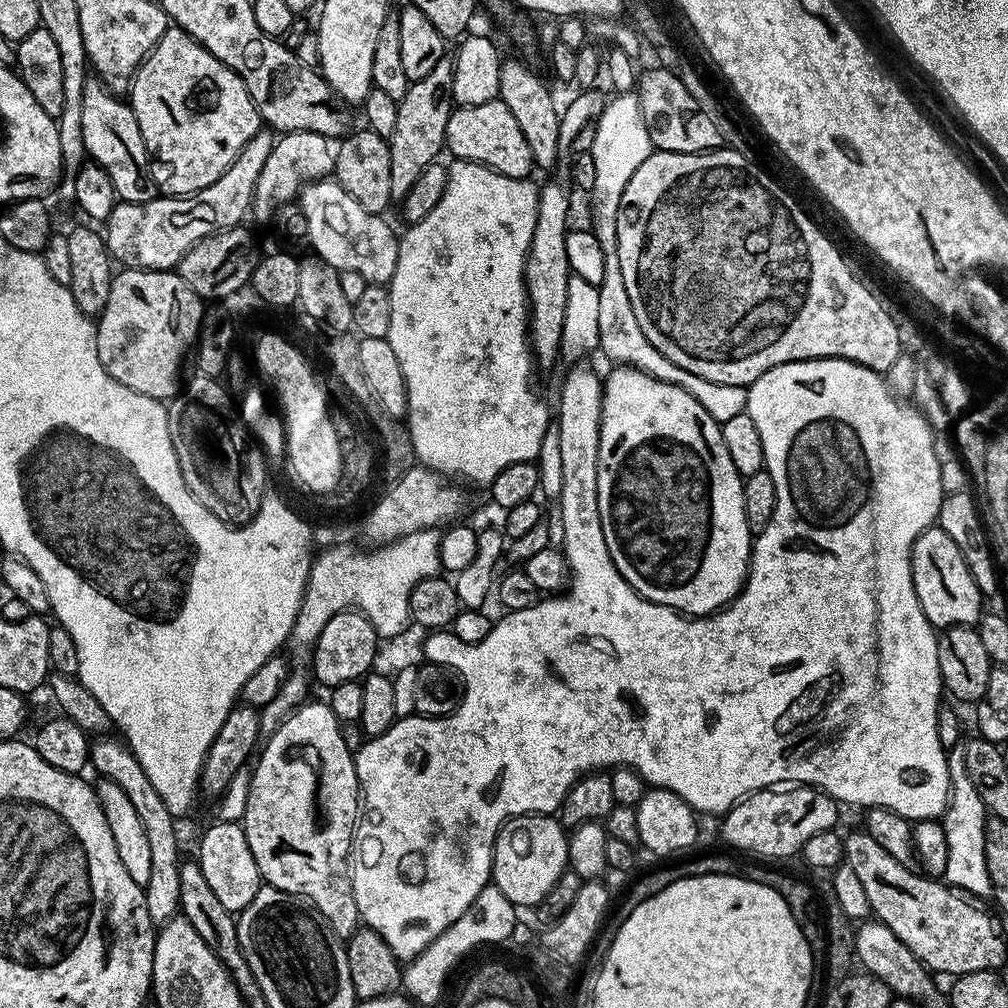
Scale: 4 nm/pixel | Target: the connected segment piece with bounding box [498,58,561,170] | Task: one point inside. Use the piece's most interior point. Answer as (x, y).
(523, 92)

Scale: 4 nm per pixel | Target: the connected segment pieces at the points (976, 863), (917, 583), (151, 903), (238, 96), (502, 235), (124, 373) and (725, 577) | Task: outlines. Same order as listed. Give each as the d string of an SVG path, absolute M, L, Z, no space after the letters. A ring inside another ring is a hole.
M959 743L947 749L948 757L948 807L944 809L942 823L946 830L946 870L943 879L951 887L975 896L991 897L992 883L990 874L986 870L986 854L984 853L984 831L990 815L983 804L981 795L977 793L974 783L966 774L966 750L964 744Z
M938 526L926 529L912 547L912 577L914 590L918 594L920 609L926 614L933 628L943 630L955 624L975 625L982 615L980 587L974 582L962 558L962 550L954 546L950 534Z
M112 734L93 739L90 744L90 764L93 769L96 767L100 771L99 775L103 779L115 782L125 792L146 829L146 843L150 846L150 882L142 885L146 914L150 914L153 925L162 925L180 911L182 855L180 856L180 840L176 837L177 817L173 816L170 806L162 802L162 794L154 790L154 782L146 778L142 762L138 762L138 758L123 739Z
M175 26L166 29L162 38L158 38L158 42L152 47L152 51L148 53L146 59L136 69L136 76L132 79L130 85L130 103L138 118L138 130L146 142L149 157L158 165L158 171L155 173L156 187L165 196L190 196L192 193L213 184L234 162L234 158L238 158L242 146L246 146L246 142L250 142L250 138L254 138L254 134L261 131L262 128L260 111L256 109L256 104L250 98L242 78L238 78L238 74L234 70L230 70L225 64L218 62L218 58L214 58L214 54L210 54L210 50L206 50L203 44L199 44L194 37L186 34L186 30Z
M453 159L451 163L447 165L448 181L446 190L442 190L442 198L438 198L438 206L434 206L434 210L430 210L430 214L426 214L422 222L411 225L405 236L399 237L398 262L387 285L390 294L390 330L386 338L390 346L394 346L398 366L402 366L402 378L406 378L406 423L417 461L425 468L433 468L442 476L488 486L494 478L498 478L498 474L502 474L502 470L506 470L506 466L514 466L514 462L533 462L537 459L543 435L546 434L550 421L548 408L532 385L534 357L528 343L528 292L524 289L524 263L530 250L530 238L534 238L534 224L538 222L540 194L537 185L531 184L531 179L510 178L506 174L495 172L485 164L475 164L469 160Z
M124 268L112 277L110 298L96 324L100 364L122 386L161 402L181 391L180 371L200 335L205 305L182 282L179 271ZM192 348L192 349L191 349ZM168 396L168 397L167 397Z
M629 366L613 367L613 372L609 374L608 380L603 381L604 397L602 398L602 418L600 419L600 437L598 438L598 514L602 522L602 534L606 538L606 546L610 550L610 558L614 562L614 566L622 574L622 578L626 578L628 585L632 587L645 600L653 600L655 604L661 604L667 608L673 608L678 613L686 616L709 616L712 612L719 612L721 608L725 608L730 601L736 597L741 588L744 586L745 580L748 579L748 561L752 559L752 545L754 543L754 534L748 528L746 522L746 510L742 506L742 490L744 489L744 481L738 474L738 470L734 470L734 462L730 462L730 454L726 450L726 446L722 442L722 430L720 424L705 410L701 402L698 402L686 390L680 388L676 384L668 381L656 380L652 376L648 376L645 372Z

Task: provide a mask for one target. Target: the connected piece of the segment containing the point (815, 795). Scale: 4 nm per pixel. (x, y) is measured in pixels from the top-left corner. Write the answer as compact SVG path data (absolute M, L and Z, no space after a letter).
M780 786L775 790L761 788L759 792L749 792L724 813L719 821L720 836L730 847L737 848L732 849L737 853L752 858L765 856L768 859L765 861L780 862L776 860L799 857L814 834L833 831L837 827L839 810L837 801L823 790L807 786Z

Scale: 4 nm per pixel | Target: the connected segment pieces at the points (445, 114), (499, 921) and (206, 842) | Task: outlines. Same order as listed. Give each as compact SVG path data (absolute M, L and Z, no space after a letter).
M445 54L438 66L426 74L426 78L411 81L406 90L406 98L398 101L398 122L394 126L394 134L387 137L390 150L390 190L393 201L403 201L405 194L418 182L418 174L426 170L426 166L437 163L436 156L445 151L446 122L450 122L450 114L454 107L452 91L454 90L455 59Z
M491 882L487 884L478 894L478 898L470 902L462 918L458 918L450 927L442 930L442 934L434 938L430 947L418 953L413 960L407 961L402 972L403 991L417 1005L438 1003L440 995L444 992L444 983L447 982L448 975L452 972L452 967L467 952L474 951L479 944L500 944L503 940L511 941L512 931L518 921L516 912L518 913L517 905L512 904L510 898L506 898L506 894L502 894L502 890L498 890L496 884Z
M230 820L215 823L205 830L204 837L200 840L198 863L202 874L206 874L206 883L222 901L222 906L238 914L243 908L250 906L250 902L254 902L254 894L258 894L262 887L262 877L254 862L254 854L250 854L250 842L246 842L243 827Z

